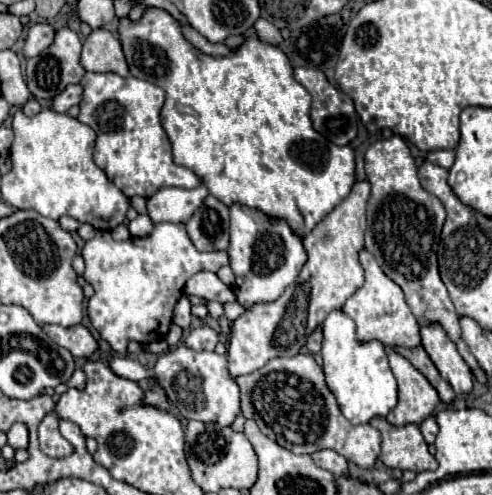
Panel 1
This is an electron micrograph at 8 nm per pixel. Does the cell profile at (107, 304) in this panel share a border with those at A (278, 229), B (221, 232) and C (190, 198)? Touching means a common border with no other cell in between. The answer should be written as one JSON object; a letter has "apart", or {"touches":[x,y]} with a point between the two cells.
{"A":{"touches":[227,256]},"B":{"touches":[195,246]},"C":{"touches":[170,222]}}

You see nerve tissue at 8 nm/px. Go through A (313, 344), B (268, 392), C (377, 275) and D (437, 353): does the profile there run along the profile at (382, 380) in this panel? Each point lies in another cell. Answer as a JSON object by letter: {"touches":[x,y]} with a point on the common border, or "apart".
{"A":{"touches":[322,340]},"B":{"touches":[337,401]},"C":{"touches":[356,332]},"D":"apart"}

